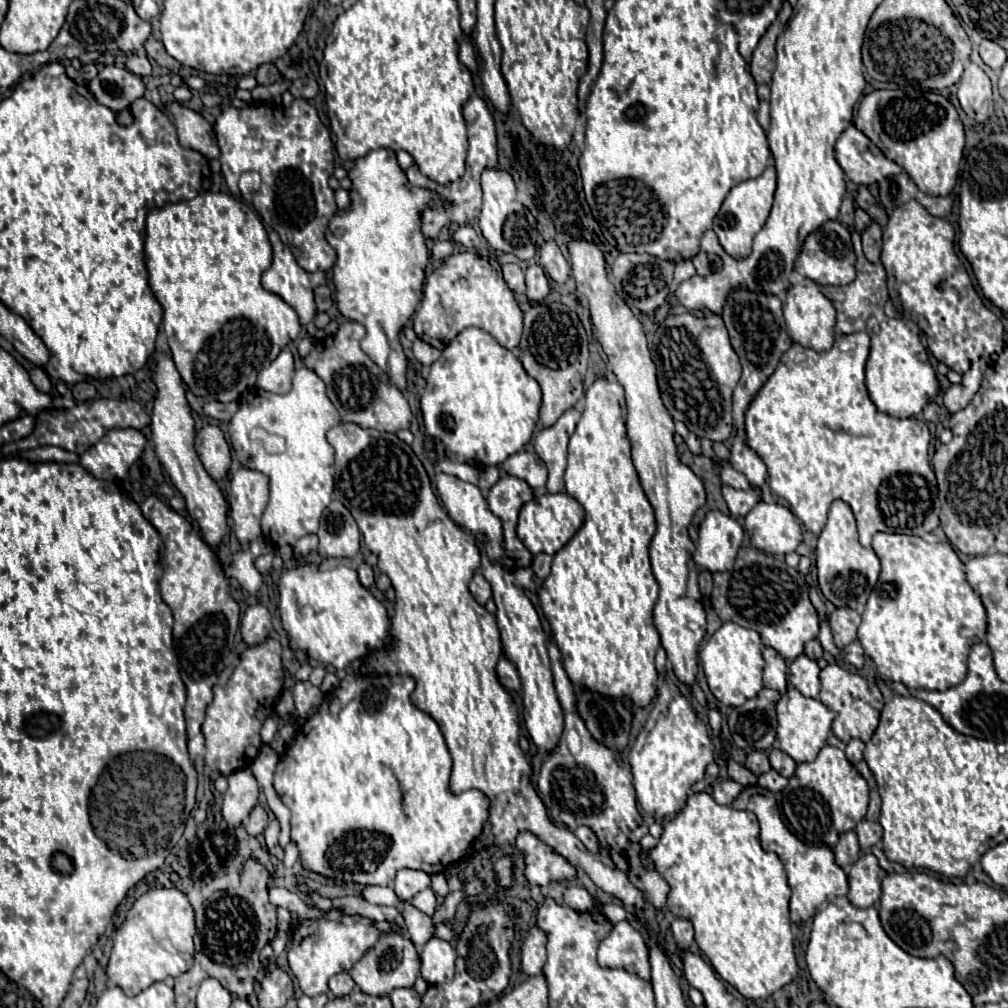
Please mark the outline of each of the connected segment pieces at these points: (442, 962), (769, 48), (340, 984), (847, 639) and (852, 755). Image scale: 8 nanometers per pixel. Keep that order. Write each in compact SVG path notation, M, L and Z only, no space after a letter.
M432 937L420 951L420 975L430 985L448 983L454 975L456 953L448 941Z
M784 3L780 15L768 27L768 31L760 39L758 47L754 49L754 55L752 55L752 61L750 61L750 71L752 71L752 77L756 79L756 83L770 85L772 73L776 69L776 41L782 35L782 31L786 29L790 17L792 17L792 7L788 3Z
M338 973L338 975L334 975L328 985L330 985L330 995L334 995L334 997L338 997L338 999L350 995L352 989L354 989L354 981L352 981L352 977L350 977L348 973Z
M850 607L836 609L834 613L830 613L828 619L830 619L834 643L840 649L856 639L856 631L858 631L858 625L860 625L860 615L856 611L852 611Z
M852 739L846 747L846 757L852 765L856 765L858 761L862 761L862 753L864 753L864 743L860 739Z

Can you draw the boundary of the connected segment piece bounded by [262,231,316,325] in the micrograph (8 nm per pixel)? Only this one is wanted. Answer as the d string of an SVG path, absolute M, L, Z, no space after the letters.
M276 231L268 233L274 257L270 269L262 275L262 287L282 297L300 317L302 325L308 325L316 315L312 275L306 273L294 259L292 251L280 241Z

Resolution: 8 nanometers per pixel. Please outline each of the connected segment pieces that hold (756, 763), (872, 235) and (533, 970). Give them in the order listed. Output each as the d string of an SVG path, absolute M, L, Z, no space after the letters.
M754 751L754 753L748 755L746 767L748 767L750 771L754 771L756 775L760 775L760 773L770 771L770 761L768 761L768 757L766 757L764 751Z
M872 221L870 227L862 233L862 245L864 245L866 259L872 263L878 263L880 249L882 249L882 227L876 221Z
M530 929L522 945L522 971L526 975L540 975L546 961L546 939L540 929Z

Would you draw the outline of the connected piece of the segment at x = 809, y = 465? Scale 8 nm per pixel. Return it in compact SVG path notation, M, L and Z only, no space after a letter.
M852 333L852 335L838 335L834 341L834 347L830 351L814 351L814 349L806 349L798 343L794 343L784 355L782 361L778 365L778 369L774 371L774 375L766 381L766 385L760 389L760 393L756 395L756 399L750 403L748 411L746 411L746 441L748 445L762 457L762 461L768 467L768 475L770 475L770 489L774 495L782 497L788 501L790 509L794 509L792 513L804 523L804 527L812 533L820 533L820 529L826 525L826 513L830 509L830 503L834 499L842 499L846 501L852 511L854 517L858 521L858 533L860 533L860 545L862 547L870 547L872 535L878 531L884 533L906 533L906 535L926 535L932 533L938 525L940 525L940 501L934 495L934 487L936 487L936 477L934 471L930 467L928 461L928 447L930 447L930 431L926 427L926 423L922 419L916 417L908 417L908 419L896 419L890 417L886 413L880 413L876 409L876 405L870 401L868 393L866 393L866 385L864 385L864 367L870 355L870 335L868 333Z

